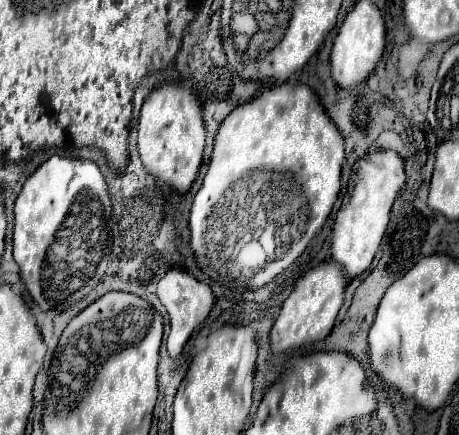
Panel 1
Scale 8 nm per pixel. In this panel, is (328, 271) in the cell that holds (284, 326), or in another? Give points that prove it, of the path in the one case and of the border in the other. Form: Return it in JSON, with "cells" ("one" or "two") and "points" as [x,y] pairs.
{"cells":"one","points":[[284,325],[302,310],[318,299]]}

